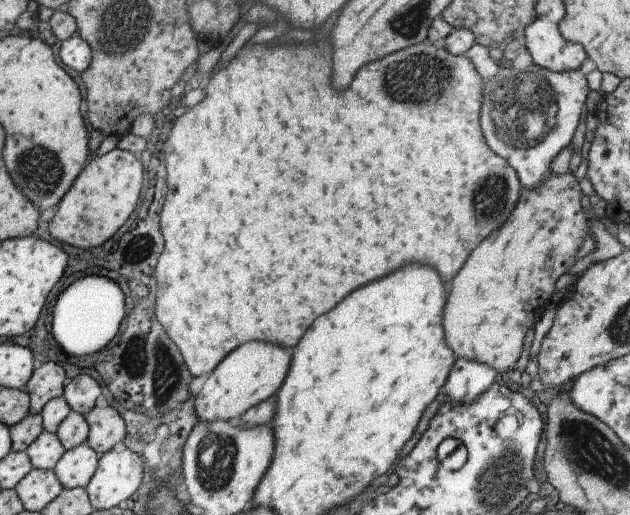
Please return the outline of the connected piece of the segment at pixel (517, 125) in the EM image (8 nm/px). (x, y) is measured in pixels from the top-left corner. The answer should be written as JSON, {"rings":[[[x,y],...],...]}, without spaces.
{"rings":[[[532,63],[525,69],[498,67],[496,74],[482,79],[481,103],[479,110],[479,127],[488,148],[504,157],[504,160],[515,170],[520,188],[531,189],[541,185],[550,174],[550,161],[572,140],[572,134],[578,124],[578,116],[584,107],[584,100],[589,89],[585,73],[580,67],[564,71],[551,71]]]}

